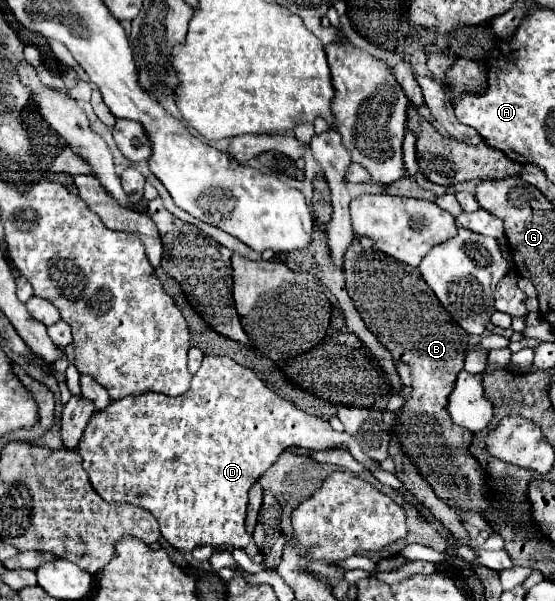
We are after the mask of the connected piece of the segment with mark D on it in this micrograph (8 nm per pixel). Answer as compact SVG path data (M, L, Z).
M205 356L201 368L191 380L189 390L183 396L169 398L163 394L147 392L141 396L125 396L113 400L103 412L95 412L79 444L83 456L83 468L95 492L107 502L129 502L133 506L147 508L159 522L163 538L177 550L191 552L195 546L231 546L245 548L251 534L245 530L247 492L259 480L259 476L275 464L285 448L329 450L347 446L351 456L365 464L365 468L385 486L405 492L399 478L381 468L369 456L361 452L359 442L345 434L335 432L327 420L311 416L291 402L277 396L267 388L253 370L237 364L227 356Z

